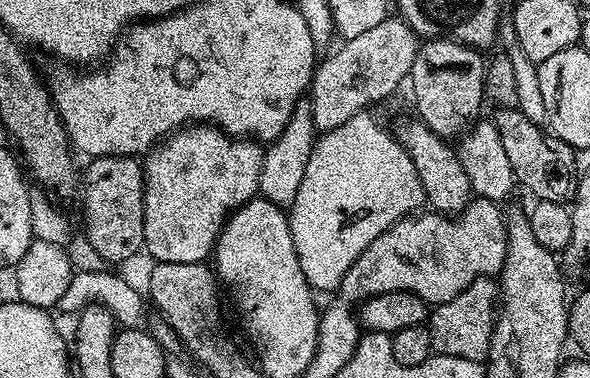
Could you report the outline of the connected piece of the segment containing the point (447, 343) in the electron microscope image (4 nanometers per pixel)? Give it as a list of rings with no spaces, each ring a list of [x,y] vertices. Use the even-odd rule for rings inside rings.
[[[481,277],[473,281],[455,299],[436,306],[427,318],[433,348],[442,357],[458,357],[484,362],[489,355],[491,335],[499,316],[499,285],[496,280]]]

